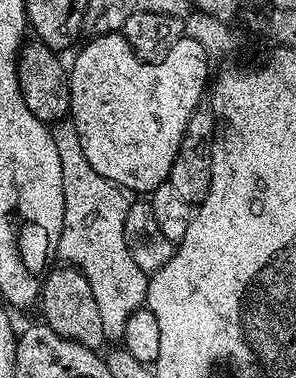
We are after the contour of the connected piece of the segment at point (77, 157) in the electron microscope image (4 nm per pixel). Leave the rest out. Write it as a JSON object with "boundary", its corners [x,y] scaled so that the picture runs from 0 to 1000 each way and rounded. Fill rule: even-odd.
{"boundary":[[[243,315],[196,317],[172,347],[213,450],[220,537],[213,608],[186,667],[220,685],[209,690],[267,712],[294,746],[307,746],[307,778],[321,778],[321,802],[348,841],[358,902],[395,905],[422,886],[429,841],[486,807],[503,754],[503,730],[456,704],[456,683],[443,683],[443,661],[429,661],[429,640],[416,630],[416,587],[429,577],[439,532],[412,500],[348,471],[348,460],[328,458],[307,429],[294,429],[280,376],[267,376],[267,344],[253,344]]]}

